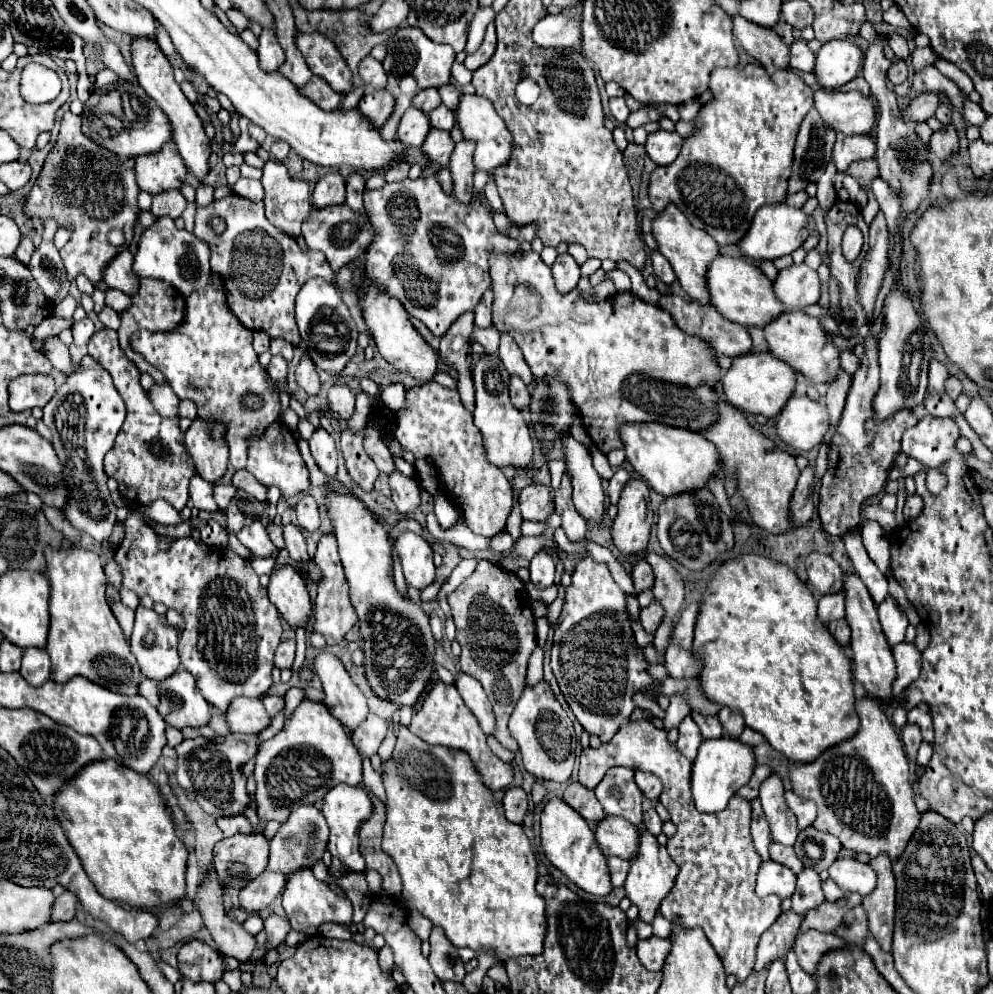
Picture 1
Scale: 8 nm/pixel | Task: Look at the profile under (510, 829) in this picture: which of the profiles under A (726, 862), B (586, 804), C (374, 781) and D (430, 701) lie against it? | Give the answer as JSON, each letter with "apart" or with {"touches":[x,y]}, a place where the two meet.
{"A":"apart","B":"apart","C":{"touches":[383,786]},"D":{"touches":[454,748]}}

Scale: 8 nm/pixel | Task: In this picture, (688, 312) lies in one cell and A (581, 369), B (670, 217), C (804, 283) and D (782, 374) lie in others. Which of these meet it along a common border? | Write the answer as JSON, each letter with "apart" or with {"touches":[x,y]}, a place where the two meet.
{"A":{"touches":[684,330]},"B":{"touches":[698,302]},"C":"apart","D":{"touches":[743,354]}}

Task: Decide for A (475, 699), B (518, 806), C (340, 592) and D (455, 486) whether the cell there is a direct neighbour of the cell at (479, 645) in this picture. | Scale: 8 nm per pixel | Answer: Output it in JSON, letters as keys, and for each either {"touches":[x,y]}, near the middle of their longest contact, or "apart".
{"A":{"touches":[485,694]},"B":"apart","C":"apart","D":"apart"}

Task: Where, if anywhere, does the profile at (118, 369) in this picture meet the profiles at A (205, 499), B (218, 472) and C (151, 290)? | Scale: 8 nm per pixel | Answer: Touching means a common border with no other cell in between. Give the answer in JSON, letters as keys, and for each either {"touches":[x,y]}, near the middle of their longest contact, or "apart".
{"A":{"touches":[189,483]},"B":{"touches":[189,454]},"C":{"touches":[125,353]}}

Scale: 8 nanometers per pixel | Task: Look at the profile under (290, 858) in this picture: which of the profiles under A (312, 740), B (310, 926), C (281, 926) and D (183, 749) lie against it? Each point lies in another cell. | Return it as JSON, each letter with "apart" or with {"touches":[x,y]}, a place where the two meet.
{"A":{"touches":[293,810]},"B":{"touches":[299,868]},"C":"apart","D":"apart"}

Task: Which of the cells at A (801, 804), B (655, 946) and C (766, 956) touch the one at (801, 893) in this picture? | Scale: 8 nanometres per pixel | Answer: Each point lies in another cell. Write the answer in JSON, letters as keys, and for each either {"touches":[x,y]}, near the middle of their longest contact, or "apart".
{"A":"apart","B":"apart","C":{"touches":[796,912]}}

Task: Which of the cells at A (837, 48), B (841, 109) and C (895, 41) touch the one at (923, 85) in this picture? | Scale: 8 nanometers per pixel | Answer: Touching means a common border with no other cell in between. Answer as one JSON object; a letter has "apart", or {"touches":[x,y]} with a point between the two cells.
{"A":"apart","B":"apart","C":"apart"}

